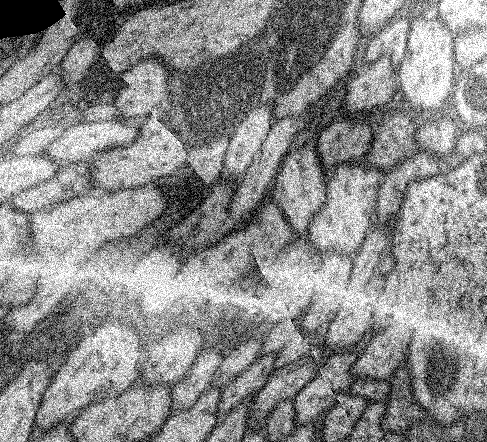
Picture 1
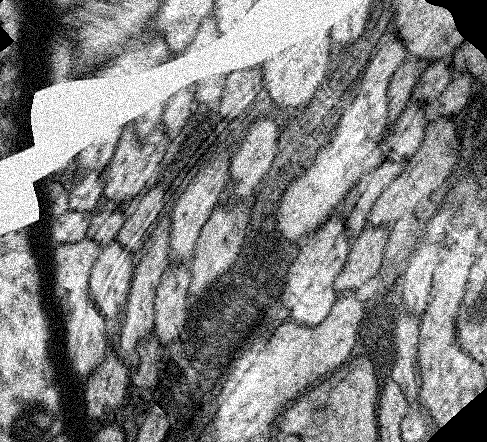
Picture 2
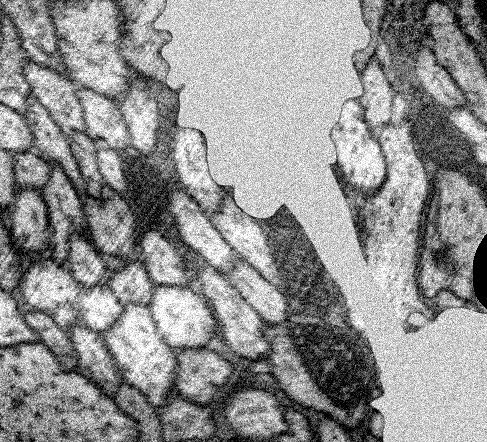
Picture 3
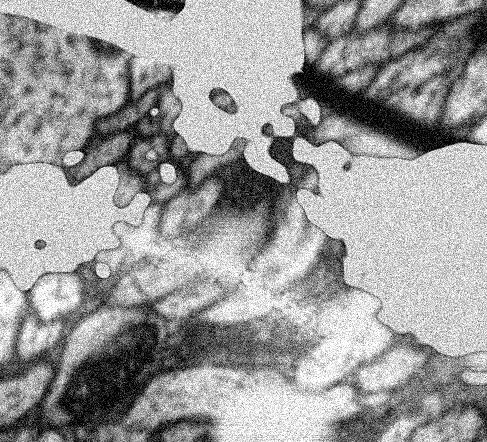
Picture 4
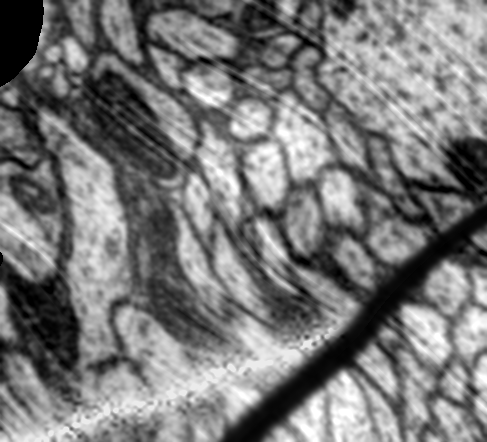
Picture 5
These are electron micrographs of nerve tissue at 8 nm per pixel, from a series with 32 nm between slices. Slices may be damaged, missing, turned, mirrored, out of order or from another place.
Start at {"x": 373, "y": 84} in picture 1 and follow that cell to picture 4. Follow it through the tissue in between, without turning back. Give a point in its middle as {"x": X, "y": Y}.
{"x": 53, "y": 294}

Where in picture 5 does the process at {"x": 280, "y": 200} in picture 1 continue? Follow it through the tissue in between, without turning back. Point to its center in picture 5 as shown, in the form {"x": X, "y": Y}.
{"x": 261, "y": 164}

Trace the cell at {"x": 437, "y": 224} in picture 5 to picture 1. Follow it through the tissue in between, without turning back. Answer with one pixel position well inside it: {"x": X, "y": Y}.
{"x": 383, "y": 352}

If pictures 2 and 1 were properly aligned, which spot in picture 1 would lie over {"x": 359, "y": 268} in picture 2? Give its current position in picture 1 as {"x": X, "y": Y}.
{"x": 88, "y": 137}

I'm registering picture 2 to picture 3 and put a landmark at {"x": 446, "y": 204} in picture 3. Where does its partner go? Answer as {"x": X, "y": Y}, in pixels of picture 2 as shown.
{"x": 350, "y": 380}

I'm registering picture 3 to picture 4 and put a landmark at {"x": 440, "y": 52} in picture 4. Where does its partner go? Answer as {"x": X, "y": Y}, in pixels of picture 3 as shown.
{"x": 30, "y": 16}

